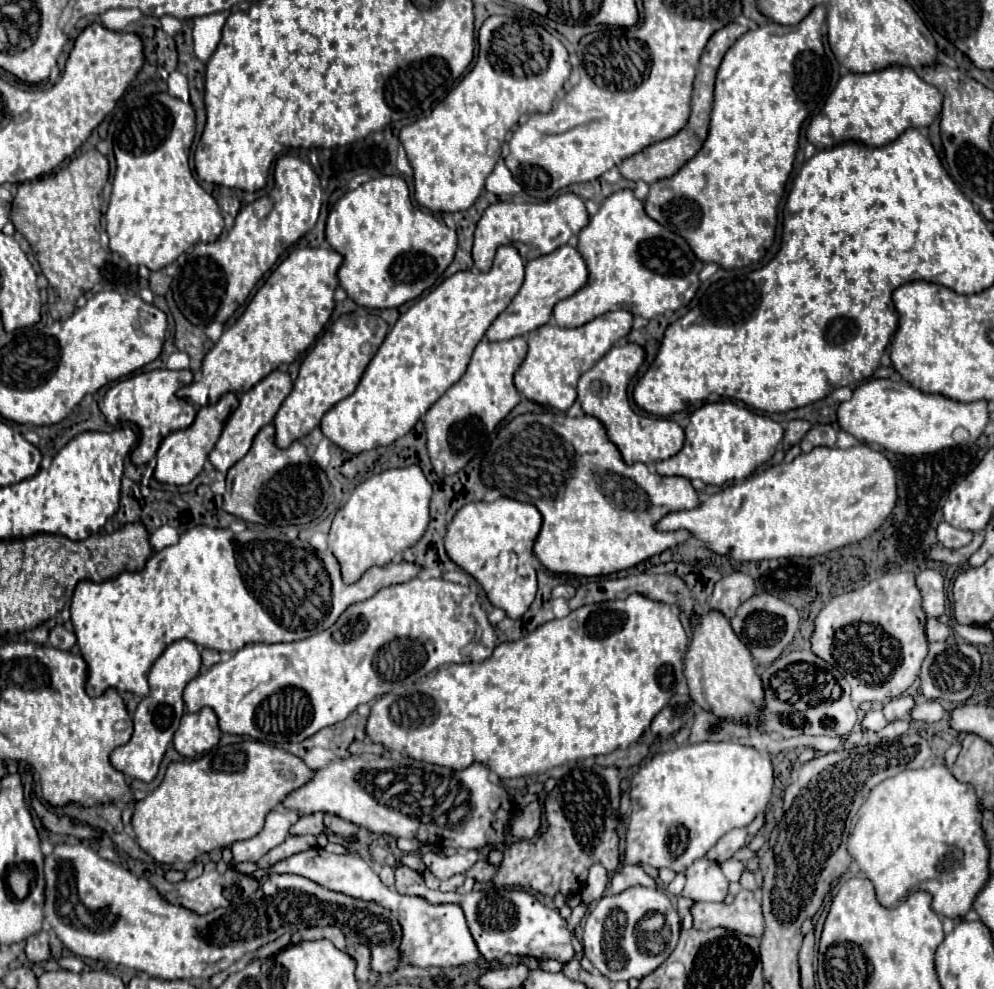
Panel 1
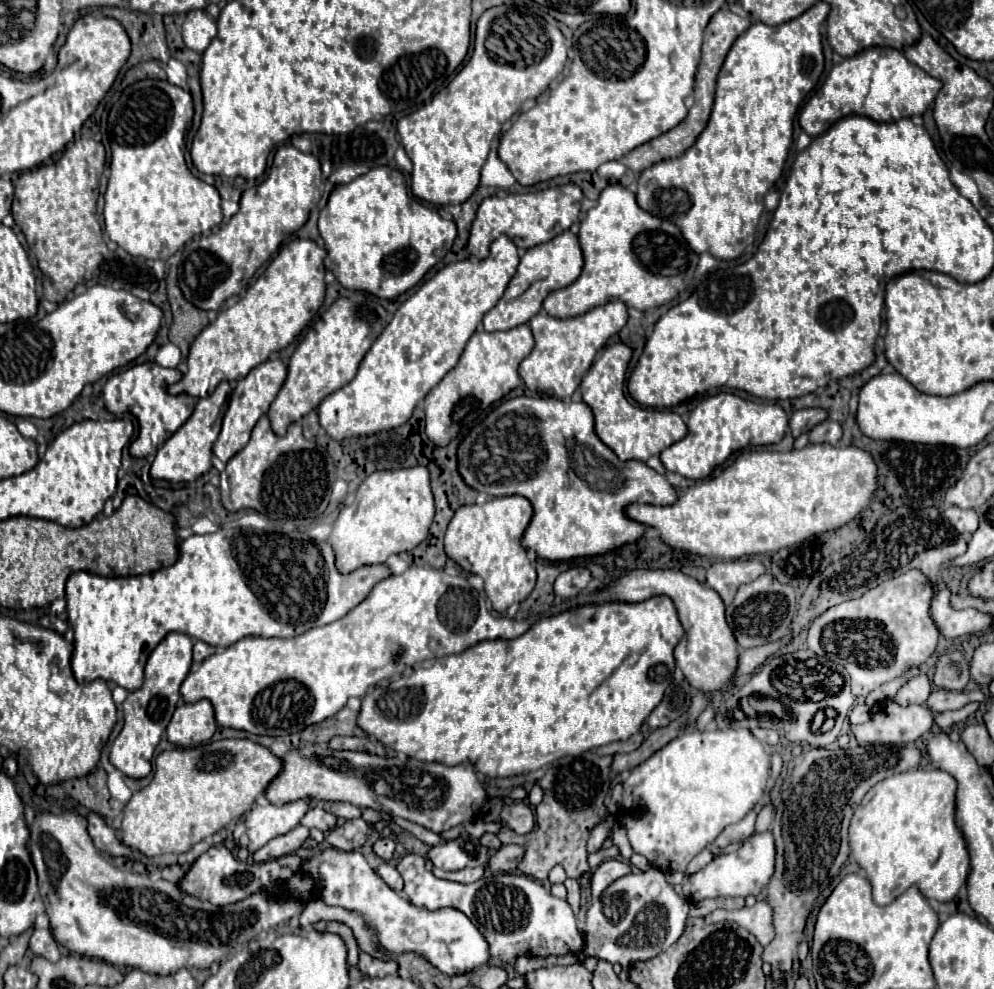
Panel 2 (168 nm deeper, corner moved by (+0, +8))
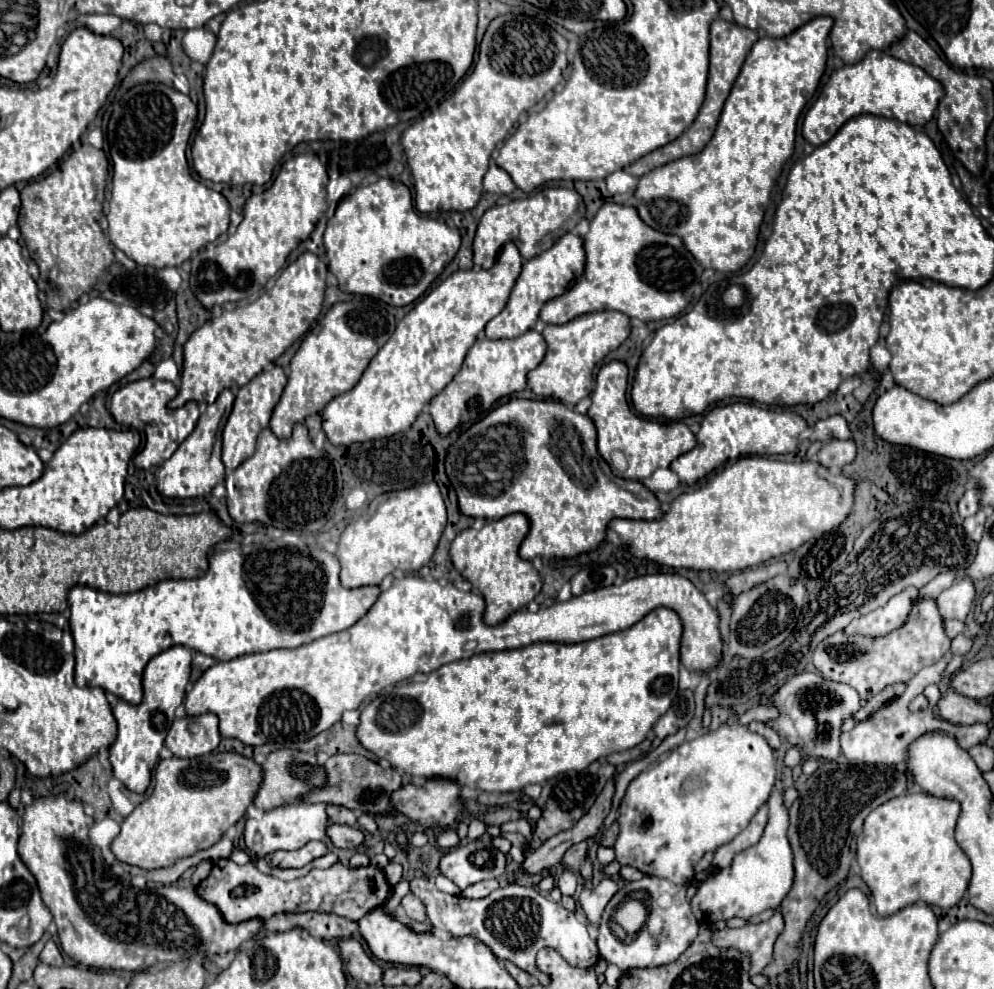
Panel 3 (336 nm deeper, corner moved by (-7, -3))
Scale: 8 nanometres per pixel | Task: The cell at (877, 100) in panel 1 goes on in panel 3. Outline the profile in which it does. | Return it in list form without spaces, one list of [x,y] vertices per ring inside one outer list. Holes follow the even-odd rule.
[[[869,51],[859,63],[845,65],[831,73],[803,119],[803,137],[819,147],[827,143],[847,119],[859,113],[889,115],[909,125],[925,125],[933,117],[943,93],[941,83],[921,67],[895,59],[887,51]]]

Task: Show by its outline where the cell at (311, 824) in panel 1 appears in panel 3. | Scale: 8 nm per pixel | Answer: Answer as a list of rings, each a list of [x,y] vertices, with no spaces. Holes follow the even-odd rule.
[[[329,825],[327,835],[331,837],[333,845],[341,849],[357,849],[365,841],[365,831],[349,825]]]

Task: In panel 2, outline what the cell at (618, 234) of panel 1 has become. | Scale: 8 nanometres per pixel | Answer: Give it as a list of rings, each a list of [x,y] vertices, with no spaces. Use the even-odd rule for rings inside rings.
[[[612,184],[602,190],[598,204],[588,210],[586,218],[580,222],[578,232],[580,246],[584,250],[584,270],[578,280],[562,290],[550,292],[544,300],[544,310],[554,318],[574,318],[586,314],[596,306],[604,306],[612,300],[620,300],[626,306],[634,306],[636,310],[648,310],[654,306],[662,306],[674,300],[682,290],[686,290],[688,282],[694,276],[698,266],[698,254],[688,246],[680,228],[672,222],[660,220],[646,210],[642,210],[636,202],[636,196],[620,184]]]

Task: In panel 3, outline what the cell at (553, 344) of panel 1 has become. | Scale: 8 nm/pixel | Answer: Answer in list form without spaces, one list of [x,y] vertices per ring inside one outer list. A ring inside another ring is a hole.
[[[619,311],[585,313],[565,325],[545,325],[543,337],[547,341],[547,353],[539,367],[529,371],[527,385],[539,397],[559,399],[567,405],[579,403],[593,389],[593,367],[597,361],[617,349],[629,337],[629,331],[629,317]]]

